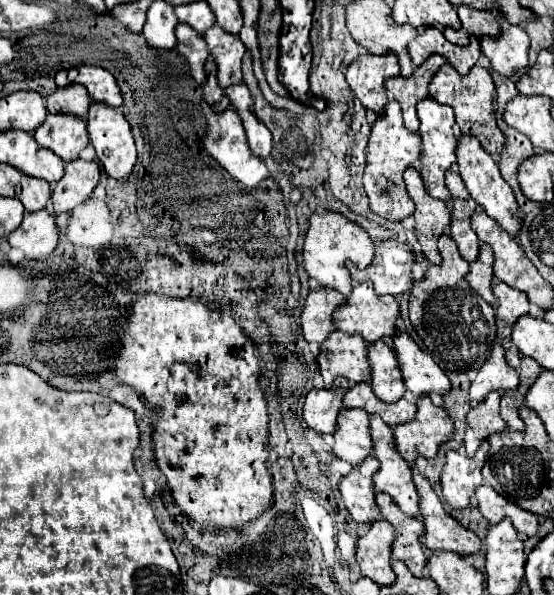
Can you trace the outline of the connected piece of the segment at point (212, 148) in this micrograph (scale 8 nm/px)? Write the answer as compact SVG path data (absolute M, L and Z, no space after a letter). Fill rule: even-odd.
M202 102L202 114L206 118L210 118L210 130L208 130L208 136L204 138L204 150L232 176L236 178L238 182L242 182L244 186L248 188L254 188L260 184L260 180L264 180L268 176L268 168L264 164L262 158L258 158L256 154L252 154L250 146L248 146L248 140L246 140L246 132L244 132L244 126L242 126L242 120L238 118L238 112L236 108L228 106L222 114L214 112L206 102Z

